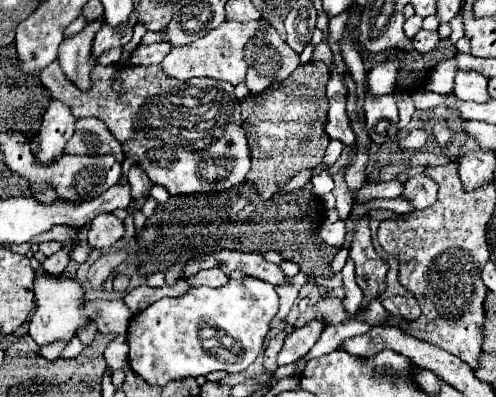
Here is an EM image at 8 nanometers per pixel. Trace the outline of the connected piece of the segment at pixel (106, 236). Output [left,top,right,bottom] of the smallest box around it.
[88,213,124,249]

